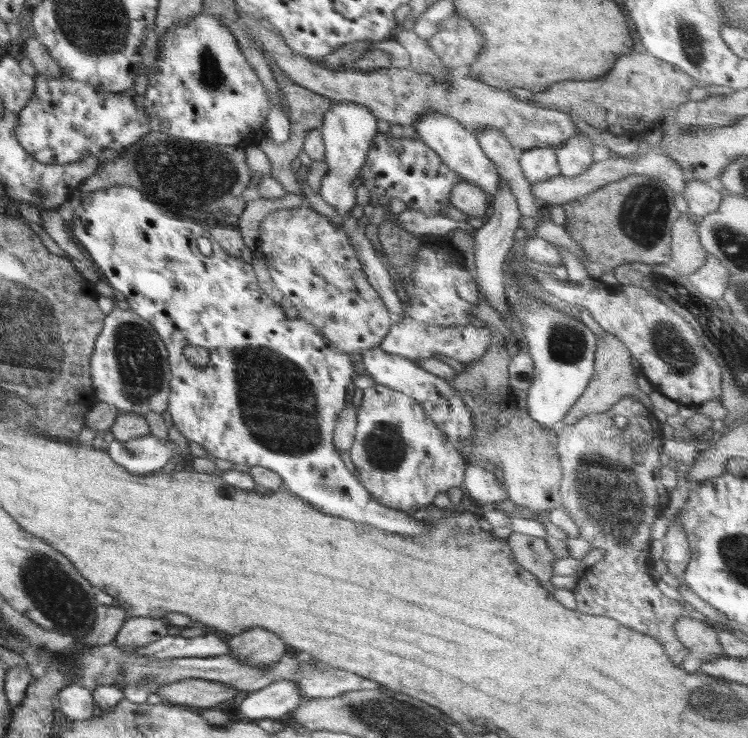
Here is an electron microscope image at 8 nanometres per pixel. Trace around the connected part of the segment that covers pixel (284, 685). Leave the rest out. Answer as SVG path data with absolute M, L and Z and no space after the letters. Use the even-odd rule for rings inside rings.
M290 679L276 681L256 692L247 693L239 707L240 714L252 720L282 718L303 701L300 685Z

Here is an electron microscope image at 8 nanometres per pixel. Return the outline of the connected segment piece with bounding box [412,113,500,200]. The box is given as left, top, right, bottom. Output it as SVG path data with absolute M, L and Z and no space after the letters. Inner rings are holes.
M439 113L423 115L412 129L416 130L418 138L426 146L434 149L439 154L441 163L444 163L450 170L454 170L458 174L460 180L476 184L478 188L481 188L490 196L491 200L493 199L494 194L500 188L500 175L495 164L484 154L474 133L466 130L454 118Z

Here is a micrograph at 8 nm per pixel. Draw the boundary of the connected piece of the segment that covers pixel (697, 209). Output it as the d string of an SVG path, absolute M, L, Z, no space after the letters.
M686 176L686 190L682 196L687 201L687 213L691 217L698 219L716 212L720 202L722 202L722 193L720 190L714 190L708 182L696 180L694 176Z

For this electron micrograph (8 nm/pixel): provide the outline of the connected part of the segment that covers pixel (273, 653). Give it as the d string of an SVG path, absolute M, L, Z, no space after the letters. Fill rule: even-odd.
M250 628L246 632L238 633L228 640L230 646L230 656L236 660L242 660L252 668L269 668L274 666L285 654L289 653L288 645L276 634L262 628Z

